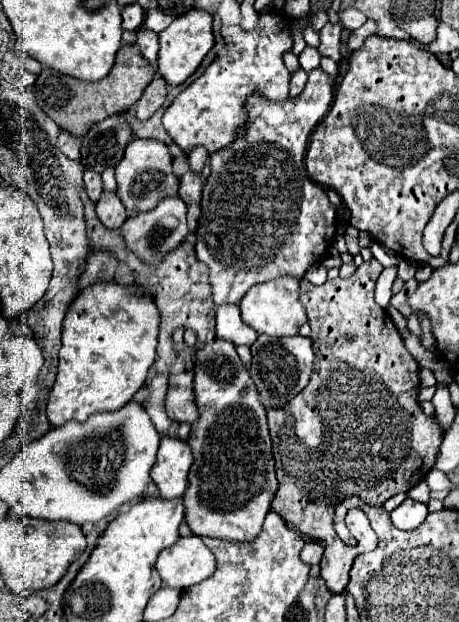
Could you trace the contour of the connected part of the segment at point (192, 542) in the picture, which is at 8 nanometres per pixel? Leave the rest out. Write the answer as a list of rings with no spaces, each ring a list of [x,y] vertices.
[[[184,536],[176,546],[160,552],[156,570],[166,586],[186,590],[212,576],[216,558],[198,536]]]

